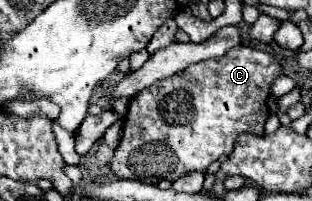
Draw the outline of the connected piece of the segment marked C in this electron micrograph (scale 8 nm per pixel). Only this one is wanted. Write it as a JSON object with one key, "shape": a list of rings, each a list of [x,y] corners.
{"shape":[[[239,45],[219,59],[199,61],[187,67],[181,75],[173,75],[139,91],[129,103],[129,111],[123,123],[123,137],[111,159],[111,169],[123,179],[135,179],[151,185],[157,185],[157,181],[163,179],[173,183],[191,171],[205,173],[213,161],[231,153],[237,135],[245,131],[255,135],[263,133],[265,121],[269,117],[269,89],[279,75],[283,75],[283,67],[273,55],[247,45]]]}

